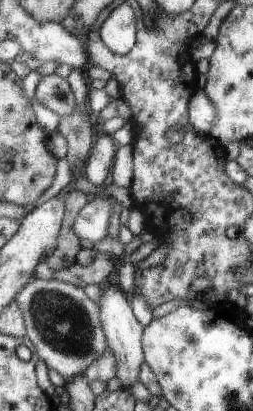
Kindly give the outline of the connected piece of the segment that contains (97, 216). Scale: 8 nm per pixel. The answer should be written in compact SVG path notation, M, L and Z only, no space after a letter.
M92 196L75 219L75 230L80 239L102 241L108 235L110 219L114 215L114 198Z

